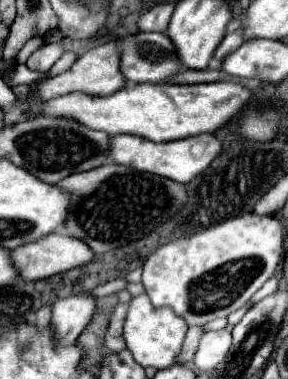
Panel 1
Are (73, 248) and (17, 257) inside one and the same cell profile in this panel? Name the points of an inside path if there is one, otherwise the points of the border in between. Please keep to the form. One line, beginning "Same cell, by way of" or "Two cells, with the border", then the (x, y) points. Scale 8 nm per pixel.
Same cell, by way of (45, 245)

